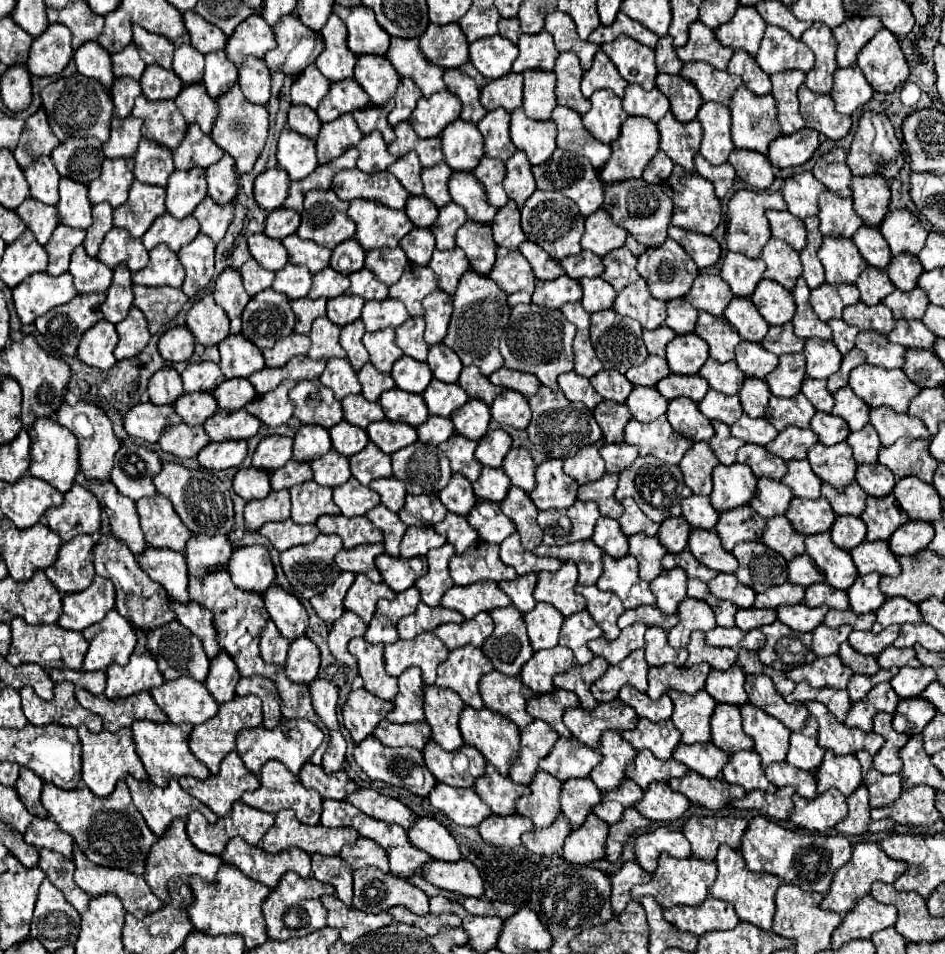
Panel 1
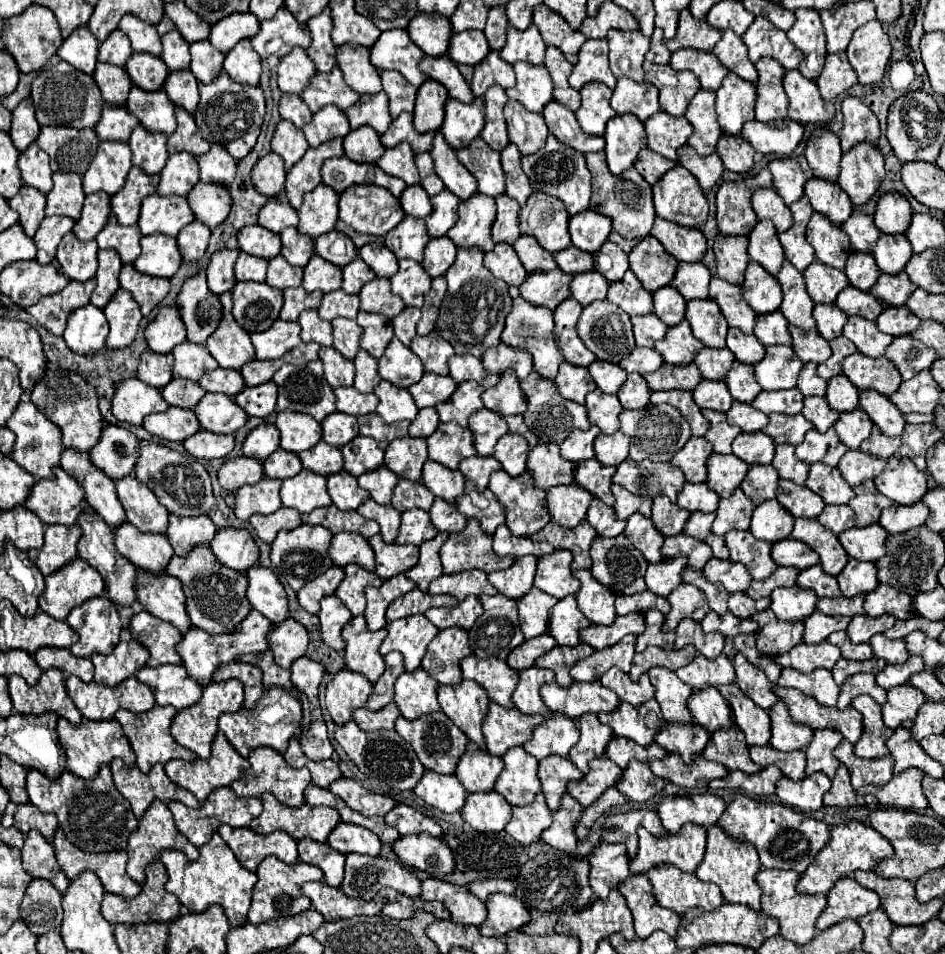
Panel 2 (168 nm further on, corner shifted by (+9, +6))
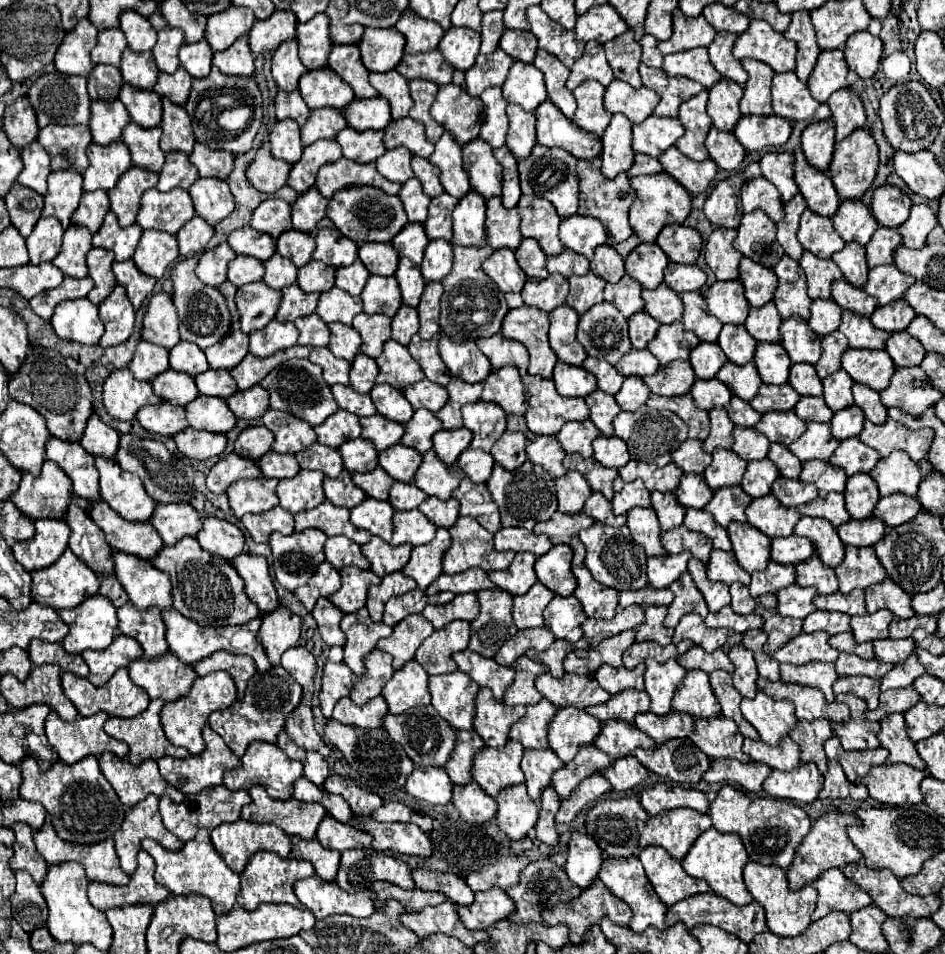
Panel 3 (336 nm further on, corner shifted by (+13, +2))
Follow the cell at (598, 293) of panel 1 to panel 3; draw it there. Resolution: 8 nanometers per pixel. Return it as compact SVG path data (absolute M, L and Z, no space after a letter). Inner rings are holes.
M588 271L586 275L572 275L568 277L570 283L570 293L568 293L568 305L572 309L576 309L580 315L586 313L592 305L602 303L602 289L606 285L606 281L598 275L594 275L592 271Z

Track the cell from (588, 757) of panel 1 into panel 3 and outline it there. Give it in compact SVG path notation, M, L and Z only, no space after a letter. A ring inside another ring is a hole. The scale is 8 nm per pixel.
M548 699L526 707L526 715L510 729L510 739L520 741L524 749L548 749L548 721L552 721L556 707Z

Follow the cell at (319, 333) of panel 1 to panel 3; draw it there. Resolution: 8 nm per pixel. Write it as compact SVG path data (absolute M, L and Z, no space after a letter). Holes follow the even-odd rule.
M316 315L300 317L300 321L294 321L296 329L300 331L298 335L298 345L308 345L308 347L326 347L328 345L328 325Z

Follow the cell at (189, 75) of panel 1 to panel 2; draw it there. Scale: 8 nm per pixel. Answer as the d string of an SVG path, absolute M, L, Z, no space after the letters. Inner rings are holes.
M176 29L162 37L162 47L162 59L170 71L182 71L190 67L190 45L180 37Z

